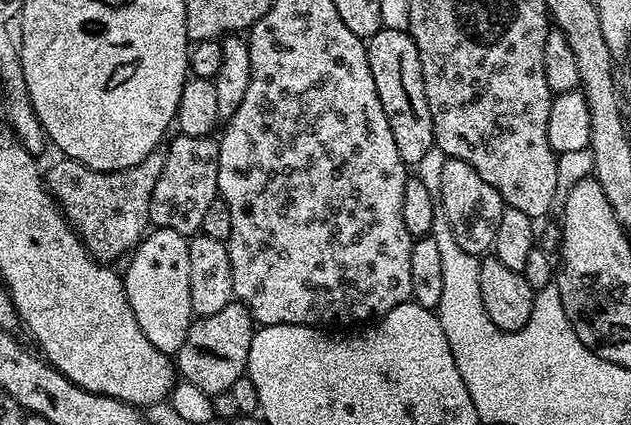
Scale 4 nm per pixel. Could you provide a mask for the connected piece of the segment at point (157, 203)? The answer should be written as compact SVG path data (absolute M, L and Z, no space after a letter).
M175 136L170 146L165 146L164 171L156 179L150 204L150 224L159 229L171 229L187 235L199 232L204 215L218 195L218 141L213 136Z

